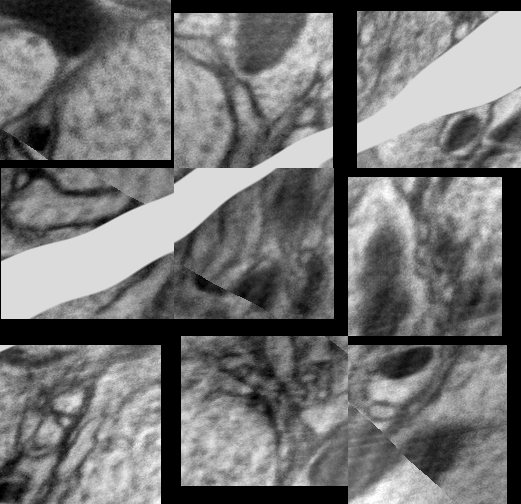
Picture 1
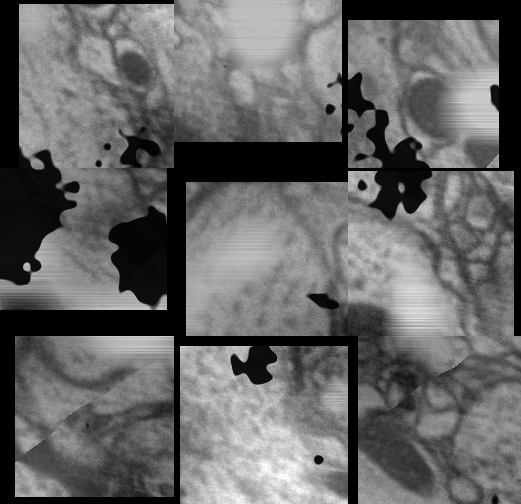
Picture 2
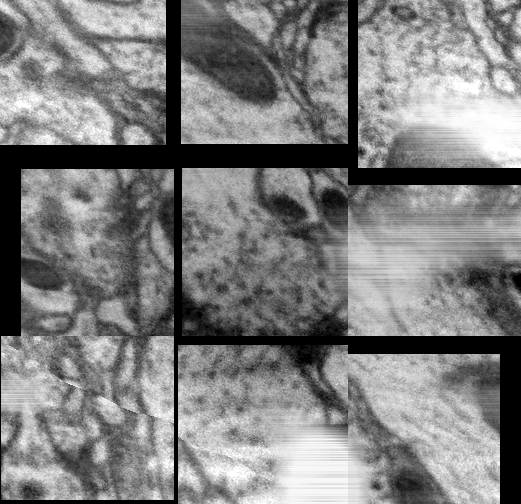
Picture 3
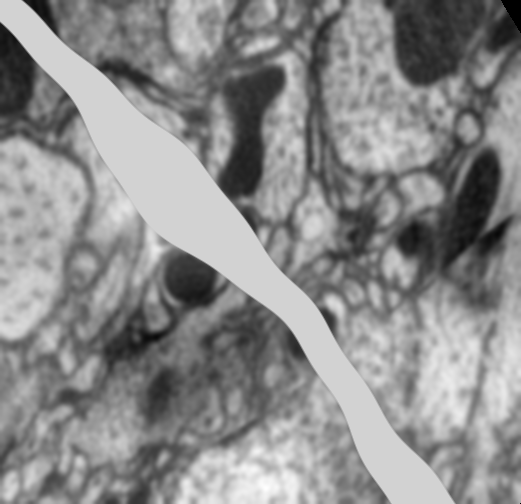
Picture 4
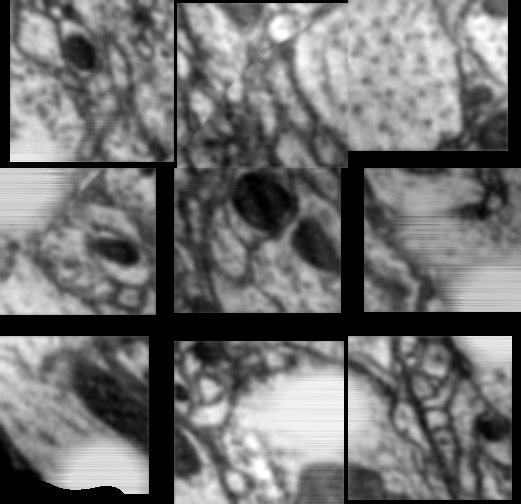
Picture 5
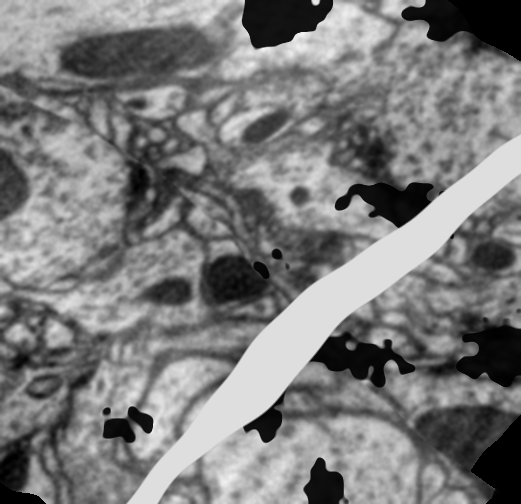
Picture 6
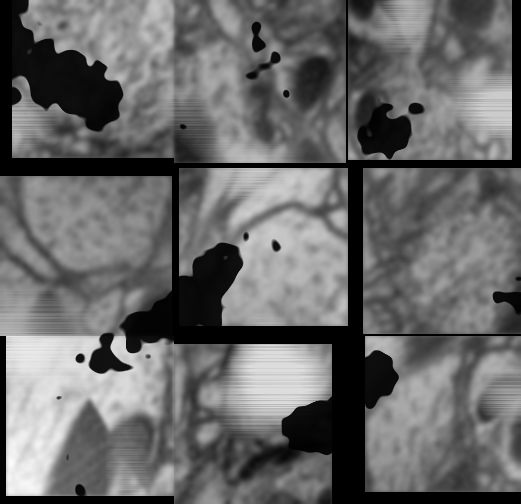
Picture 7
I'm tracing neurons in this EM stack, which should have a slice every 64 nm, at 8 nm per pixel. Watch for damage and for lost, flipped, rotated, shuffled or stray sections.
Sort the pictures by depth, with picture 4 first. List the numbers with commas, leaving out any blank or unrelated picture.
4, 2, 5, 6, 3, 1, 7

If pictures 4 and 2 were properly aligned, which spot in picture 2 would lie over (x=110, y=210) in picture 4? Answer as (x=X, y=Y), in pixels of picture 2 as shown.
(x=46, y=387)

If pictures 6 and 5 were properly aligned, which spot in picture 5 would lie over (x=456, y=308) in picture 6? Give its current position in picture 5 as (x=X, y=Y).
(x=143, y=56)

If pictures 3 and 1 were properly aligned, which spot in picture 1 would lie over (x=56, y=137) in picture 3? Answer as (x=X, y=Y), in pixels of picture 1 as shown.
(x=148, y=392)

